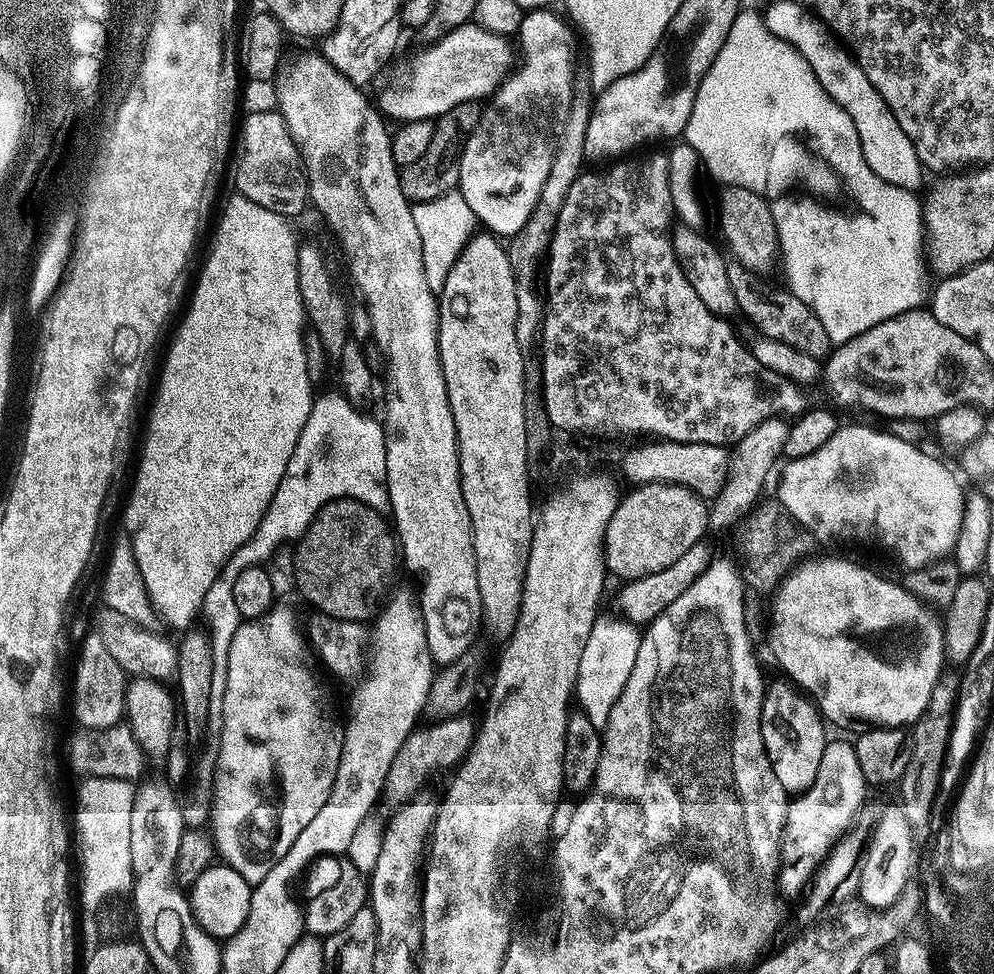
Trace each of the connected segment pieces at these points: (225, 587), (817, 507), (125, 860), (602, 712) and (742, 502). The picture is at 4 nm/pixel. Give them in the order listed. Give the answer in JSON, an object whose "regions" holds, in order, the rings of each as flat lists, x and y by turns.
{"regions":[[[336,390,313,399,310,418,306,418,306,426,302,426,302,434,298,434,294,454,290,454,290,466,286,466,286,474,282,474,282,482,278,482,278,490,274,490,274,498,262,522,258,522,258,530,254,530,246,543,238,546,236,553,225,562,218,578,214,578,214,586,206,590,202,624,204,620,203,627,206,629,214,668,214,674,210,677,210,706,214,710,219,710,226,694,230,642,234,642,234,634,242,623,233,597,238,574,247,567,267,565,267,560,283,544,291,540,291,544,299,541,319,511,332,500,360,500,377,510,388,508,385,427,377,417,375,420,360,411,364,410]],[[848,424,837,427,834,438,822,446,822,450,814,450,814,454,806,454,806,458,788,460,785,463,784,473,780,476,780,485,776,490,780,494,778,503,797,524,806,532,811,532,817,541,824,540,848,540,853,536,856,540,876,540,880,539,898,559,904,563,905,569,921,568,927,564,933,564,935,560,947,557,956,547,958,530,961,526,961,510,963,508,963,489,958,481,952,477,950,471,938,466,937,462,928,452,923,452,920,448,915,448,908,440,903,440,900,436,891,436,888,432,875,432,872,428,867,428,864,424]],[[89,776,83,782,85,784,80,788,80,805,76,808,76,826,74,822,75,831,80,831,79,867,83,869,90,860,92,862,108,862,108,864,114,862,116,866,124,866,126,872,132,872,132,863,130,862,130,812,136,797,133,785,126,780,102,778,101,776]],[[597,619,596,625,590,630,590,638,586,638,582,662,578,662,574,696,577,701,580,699,579,711,597,730,603,730,608,725,610,710,614,710,614,702,618,702,622,686,626,686,626,678,630,678,630,670,634,670,634,662,638,662,641,629,623,619,615,619]],[[783,419,767,420,754,426,754,430,746,434,746,438,742,438,734,445,728,458,724,480,708,504,708,527,712,532,720,532,723,528,735,529,753,511,757,503,756,495,767,482,776,459,784,456,787,433,788,424]]]}

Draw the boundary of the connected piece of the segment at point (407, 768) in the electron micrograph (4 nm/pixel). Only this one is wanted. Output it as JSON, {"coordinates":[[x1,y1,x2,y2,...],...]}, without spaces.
{"coordinates":[[461,714,436,718,428,722,432,724,421,723,411,732,406,738,402,750,398,750,398,754,394,754,394,762,390,762,390,774,386,774,383,799,385,801,388,799,392,804,400,804,399,806,407,805,413,798,421,795,420,787,431,776,455,769,468,755,468,750,472,747,472,739,476,737,477,725,474,720,472,724,470,717,471,715]]}

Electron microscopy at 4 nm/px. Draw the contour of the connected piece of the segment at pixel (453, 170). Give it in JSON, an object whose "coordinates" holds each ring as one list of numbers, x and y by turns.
{"coordinates":[[467,100,450,110,446,114,436,117,434,123,434,139,430,142,426,154,418,158,418,162,412,162,410,166,400,169,400,185,402,194,410,202,426,203,448,192,457,191,460,183,460,155,464,153,464,141,478,126,480,121,481,105,475,100]]}

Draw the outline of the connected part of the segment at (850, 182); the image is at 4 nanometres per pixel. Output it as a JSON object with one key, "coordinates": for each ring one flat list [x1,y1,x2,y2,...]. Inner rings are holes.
{"coordinates":[[759,11,749,16,740,14,730,28,725,44,718,51,713,64,706,70,697,97,694,98,693,110,685,126,683,139,700,156,703,171,709,172,721,185,737,184,746,186,746,190,754,190,759,196,778,194,794,178,844,178,846,192,854,192,860,214,860,258,848,258,848,266,844,274,828,274,820,278,820,284,798,284,786,286,822,322,829,341,833,345,844,344,852,338,886,322,904,312,910,312,925,303,924,266,926,270,926,233,924,231,924,214,921,201,916,192,908,192,898,186,890,186,890,182,882,182,870,166,866,166,866,158,860,149,858,130,854,130,854,122,840,106,832,101,822,90,814,70,785,40,779,40,766,25],[872,242,874,246,864,246]]}

